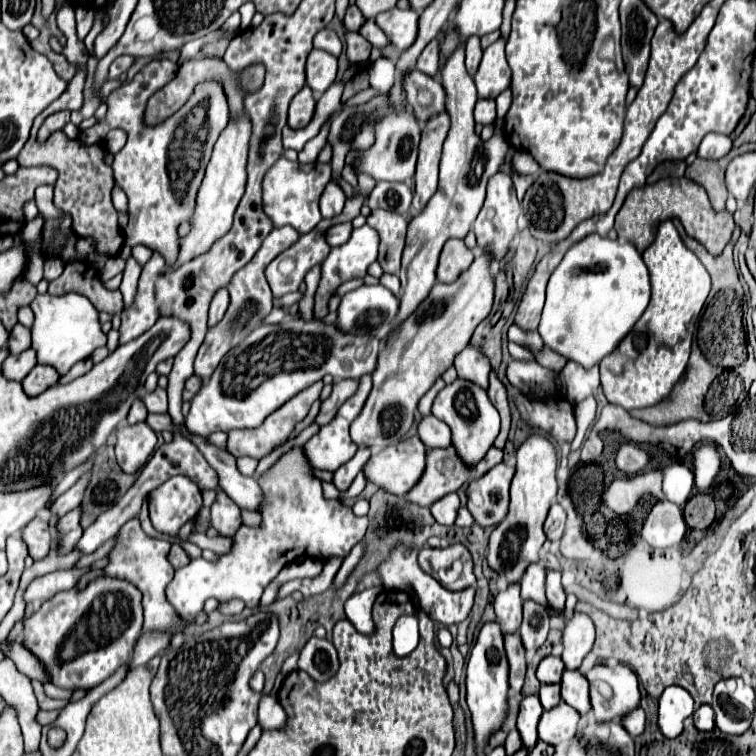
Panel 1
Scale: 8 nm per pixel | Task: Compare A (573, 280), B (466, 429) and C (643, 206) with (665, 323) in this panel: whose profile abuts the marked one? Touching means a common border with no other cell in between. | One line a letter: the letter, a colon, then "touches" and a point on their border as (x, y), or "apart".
A: touches (641, 314)
B: apart
C: touches (655, 235)

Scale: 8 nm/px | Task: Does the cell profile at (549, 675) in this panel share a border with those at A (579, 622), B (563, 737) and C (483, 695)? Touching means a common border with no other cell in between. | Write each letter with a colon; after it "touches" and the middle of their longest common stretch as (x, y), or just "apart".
A: touches (563, 662)
B: apart
C: apart

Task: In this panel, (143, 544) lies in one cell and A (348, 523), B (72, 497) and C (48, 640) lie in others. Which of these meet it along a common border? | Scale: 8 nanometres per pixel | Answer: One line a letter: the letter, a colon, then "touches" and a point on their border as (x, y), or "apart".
A: touches (173, 604)
B: apart
C: touches (138, 590)

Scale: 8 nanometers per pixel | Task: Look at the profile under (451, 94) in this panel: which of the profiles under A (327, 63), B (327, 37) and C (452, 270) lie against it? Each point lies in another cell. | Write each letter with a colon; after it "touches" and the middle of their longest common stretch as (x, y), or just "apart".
A: apart
B: apart
C: touches (440, 253)

